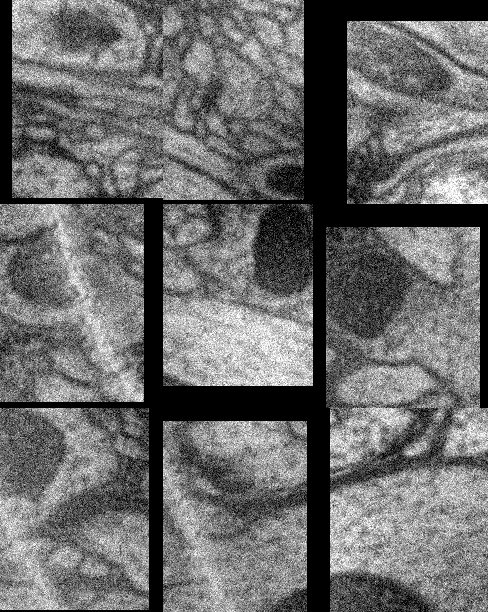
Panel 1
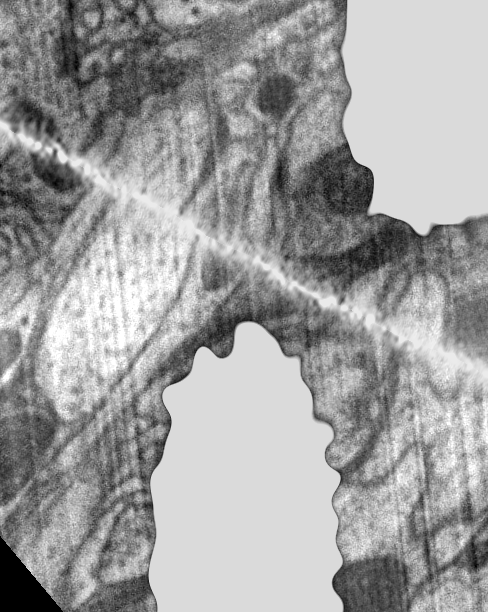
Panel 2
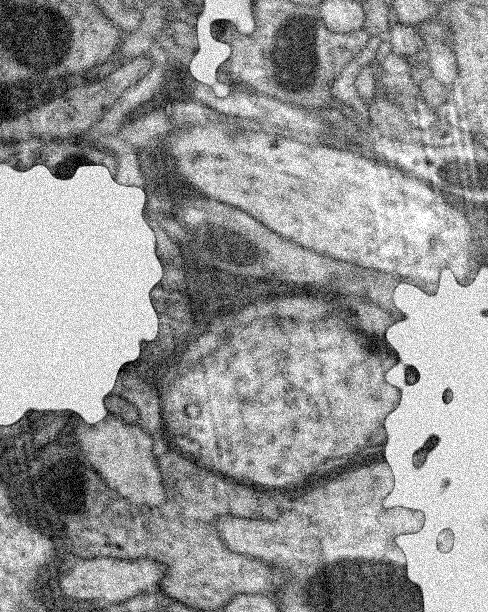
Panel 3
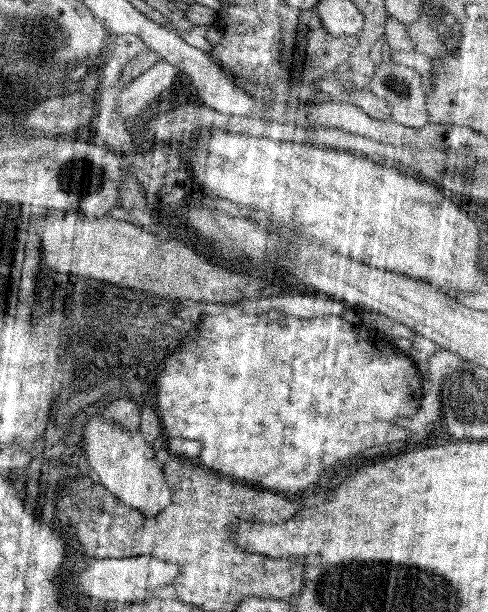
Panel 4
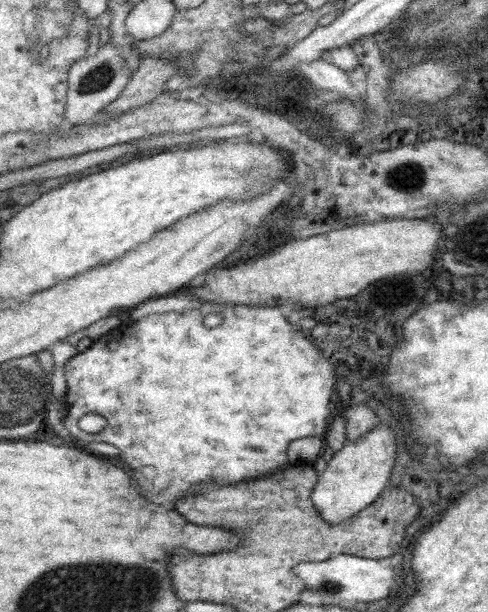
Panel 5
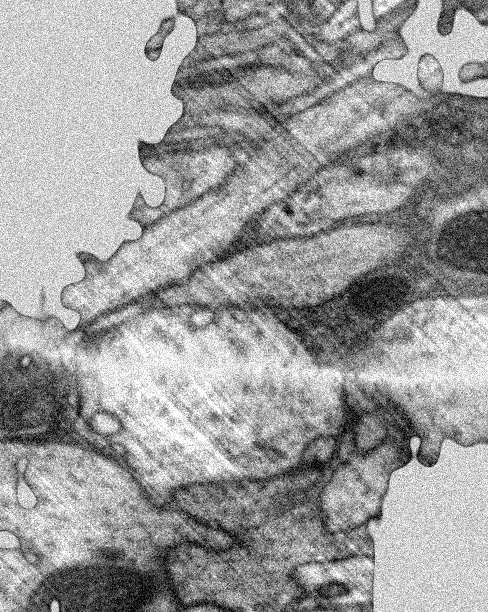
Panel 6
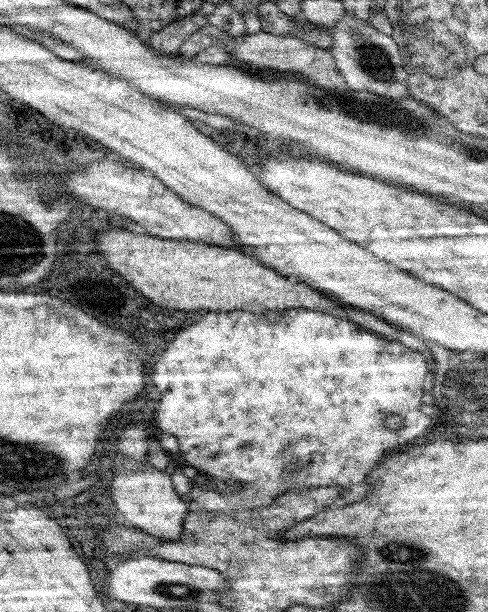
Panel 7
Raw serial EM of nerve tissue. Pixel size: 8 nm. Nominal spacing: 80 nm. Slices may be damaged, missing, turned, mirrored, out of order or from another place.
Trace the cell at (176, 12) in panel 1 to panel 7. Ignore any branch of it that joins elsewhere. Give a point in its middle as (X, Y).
(325, 12)

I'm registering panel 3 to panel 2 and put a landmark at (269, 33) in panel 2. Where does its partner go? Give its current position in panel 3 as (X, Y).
(45, 123)

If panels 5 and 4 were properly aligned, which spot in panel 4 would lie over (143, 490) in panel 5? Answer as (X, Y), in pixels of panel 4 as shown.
(344, 490)

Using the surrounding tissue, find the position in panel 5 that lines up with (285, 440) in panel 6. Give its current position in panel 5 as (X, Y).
(273, 439)

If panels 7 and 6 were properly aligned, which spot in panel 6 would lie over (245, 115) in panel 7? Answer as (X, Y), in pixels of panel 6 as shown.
(230, 114)

